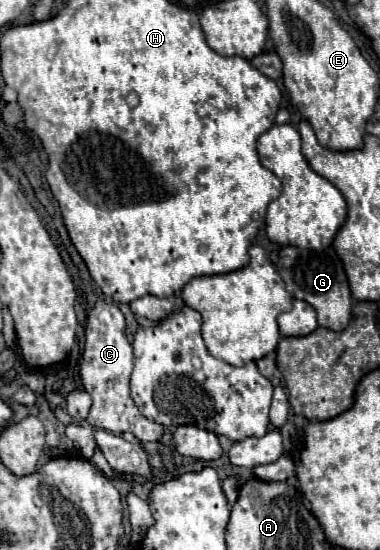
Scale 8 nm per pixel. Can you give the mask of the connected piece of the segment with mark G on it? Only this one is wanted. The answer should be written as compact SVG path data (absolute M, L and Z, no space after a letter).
M285 246L279 252L277 272L283 278L285 288L293 298L305 300L315 308L319 326L335 330L335 332L345 330L345 326L351 320L353 298L349 292L347 276L343 272L343 264L341 264L341 260L333 248L315 252L315 250L303 250L297 246Z

